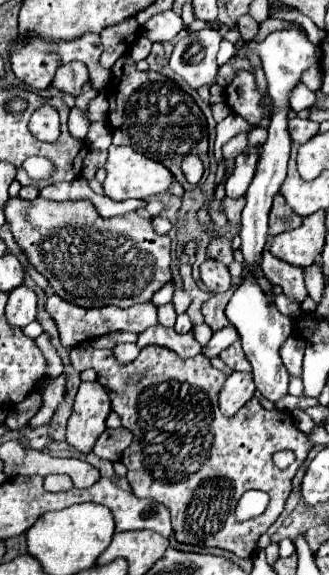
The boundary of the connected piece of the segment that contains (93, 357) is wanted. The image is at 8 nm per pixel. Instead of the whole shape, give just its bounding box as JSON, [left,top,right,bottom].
[71,346,313,558]

